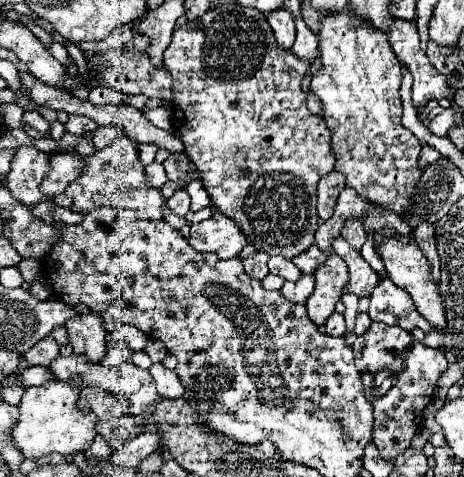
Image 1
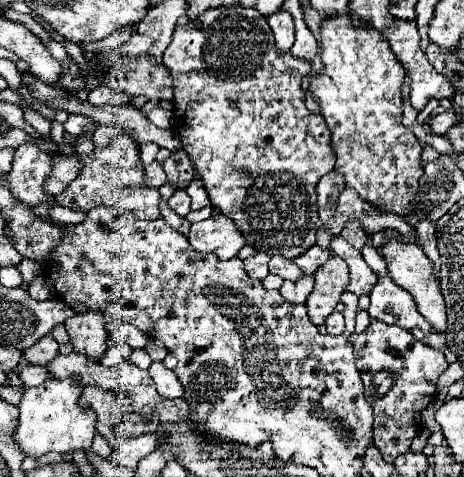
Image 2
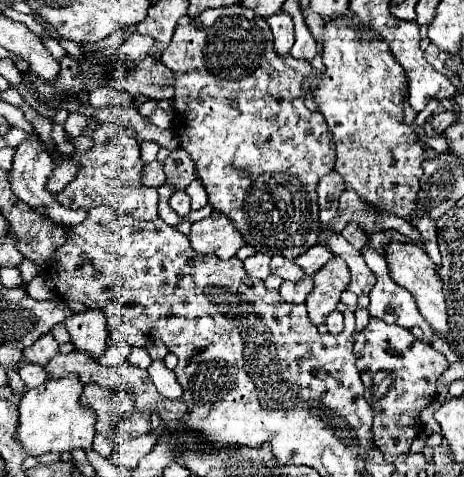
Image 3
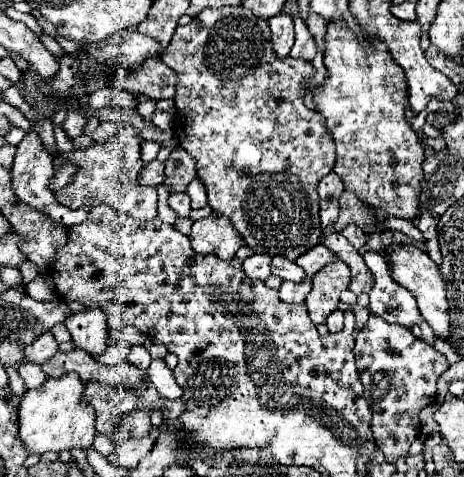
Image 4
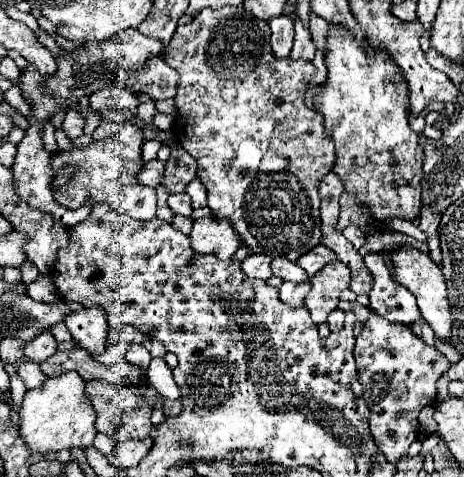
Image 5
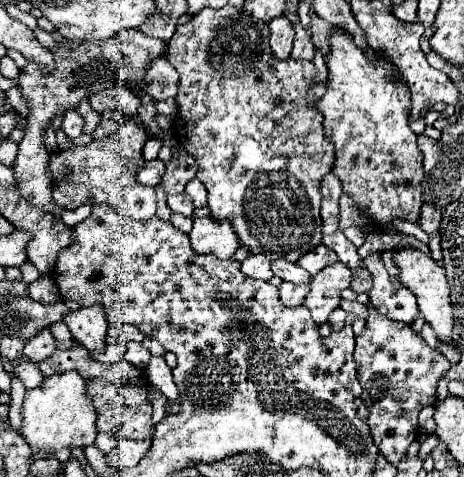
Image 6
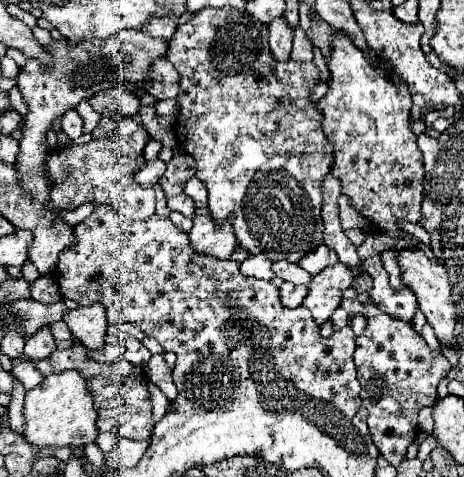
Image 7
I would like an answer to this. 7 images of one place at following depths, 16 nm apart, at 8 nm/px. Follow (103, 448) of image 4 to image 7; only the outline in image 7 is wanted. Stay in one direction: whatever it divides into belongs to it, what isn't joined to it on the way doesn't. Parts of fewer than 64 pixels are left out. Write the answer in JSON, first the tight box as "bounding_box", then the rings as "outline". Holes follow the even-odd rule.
{"bounding_box":[96,432,118,454],"outline":[[[100,432],[98,434],[98,438],[96,438],[96,444],[98,444],[98,448],[106,454],[106,452],[110,452],[114,446],[116,446],[116,442],[118,442],[118,436],[116,434],[104,434],[104,432]]]}

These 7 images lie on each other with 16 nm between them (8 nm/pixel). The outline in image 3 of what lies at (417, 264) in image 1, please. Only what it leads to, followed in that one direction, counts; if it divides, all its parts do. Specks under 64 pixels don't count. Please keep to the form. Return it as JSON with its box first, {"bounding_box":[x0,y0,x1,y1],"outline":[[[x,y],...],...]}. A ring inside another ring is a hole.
{"bounding_box":[382,240,448,336],"outline":[[[396,240],[386,244],[382,248],[382,254],[386,258],[390,278],[398,286],[406,288],[414,296],[420,314],[426,318],[426,322],[432,326],[432,330],[436,334],[446,336],[448,334],[448,312],[446,312],[446,300],[444,300],[444,292],[442,292],[442,280],[436,274],[434,262],[424,254],[424,250],[420,246],[416,246],[416,244],[402,244],[402,242],[396,242]]]}

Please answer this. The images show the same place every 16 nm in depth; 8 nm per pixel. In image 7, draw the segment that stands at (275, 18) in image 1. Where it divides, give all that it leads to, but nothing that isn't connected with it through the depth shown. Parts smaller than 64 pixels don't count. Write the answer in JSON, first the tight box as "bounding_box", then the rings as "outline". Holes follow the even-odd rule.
{"bounding_box":[270,20,294,60],"outline":[[[272,20],[270,24],[270,50],[276,60],[288,60],[292,52],[292,38],[294,38],[294,28],[290,28],[288,20]]]}

